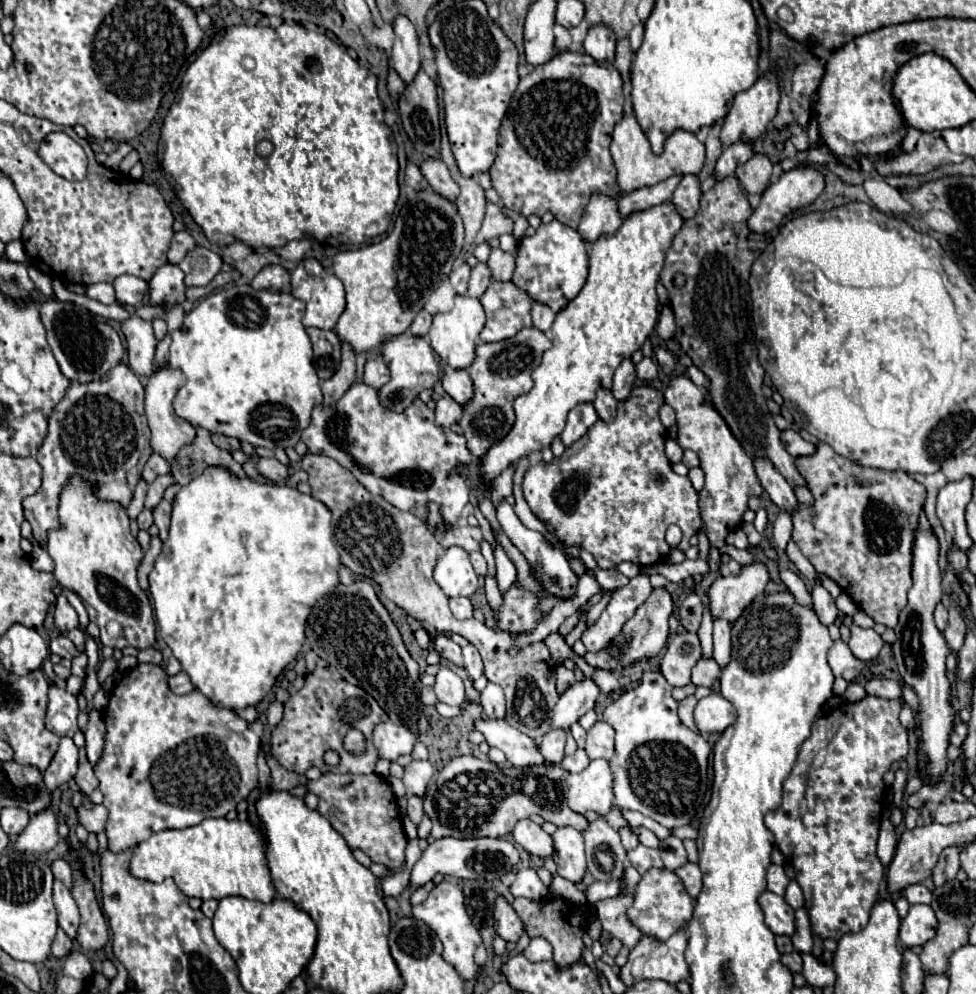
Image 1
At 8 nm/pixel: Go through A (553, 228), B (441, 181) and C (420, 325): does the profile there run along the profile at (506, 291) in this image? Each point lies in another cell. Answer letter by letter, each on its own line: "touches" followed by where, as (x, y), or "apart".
A: touches (522, 290)
B: apart
C: apart

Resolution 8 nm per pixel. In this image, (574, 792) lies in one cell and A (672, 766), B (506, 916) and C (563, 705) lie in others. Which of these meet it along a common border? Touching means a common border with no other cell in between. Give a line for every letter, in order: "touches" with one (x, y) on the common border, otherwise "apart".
A: touches (612, 781)
B: apart
C: apart

